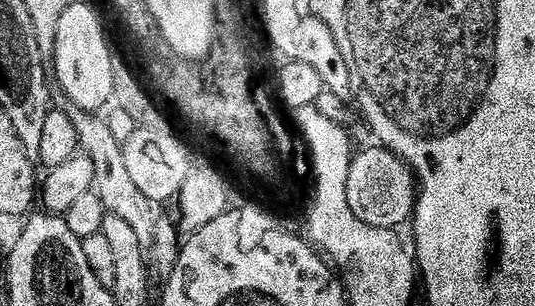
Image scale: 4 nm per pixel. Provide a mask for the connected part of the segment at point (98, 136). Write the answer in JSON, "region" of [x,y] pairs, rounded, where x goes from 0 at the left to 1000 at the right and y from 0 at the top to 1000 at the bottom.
{"region":[[[144,353],[129,363],[135,405],[146,435],[146,471],[151,500],[172,523],[172,562],[176,565],[176,618],[196,683],[207,699],[224,706],[254,758],[256,781],[269,810],[280,810],[286,797],[286,765],[292,758],[297,703],[288,699],[290,663],[280,660],[267,627],[254,614],[236,549],[232,549],[232,503],[228,467],[221,464],[207,431],[202,405],[189,382],[174,369]]]}

